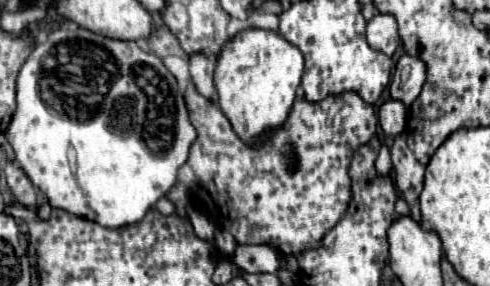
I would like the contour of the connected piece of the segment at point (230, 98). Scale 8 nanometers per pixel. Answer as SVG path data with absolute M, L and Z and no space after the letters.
M248 28L238 32L220 52L214 74L218 104L234 132L250 146L260 148L290 114L304 72L302 52L278 32Z

